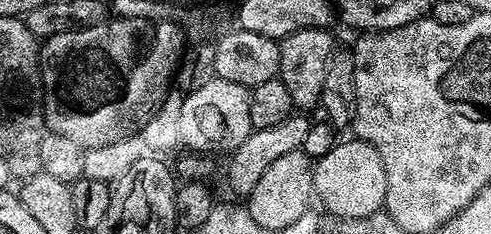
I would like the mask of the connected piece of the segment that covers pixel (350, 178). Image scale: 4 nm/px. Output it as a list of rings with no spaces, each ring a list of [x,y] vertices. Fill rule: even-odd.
[[[336,141],[332,150],[314,163],[315,198],[333,218],[364,218],[380,213],[385,207],[387,177],[385,164],[381,156],[377,156],[377,148],[368,142],[350,141]]]

